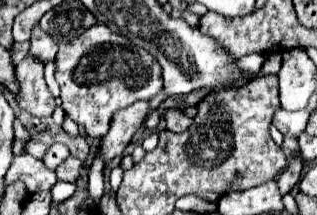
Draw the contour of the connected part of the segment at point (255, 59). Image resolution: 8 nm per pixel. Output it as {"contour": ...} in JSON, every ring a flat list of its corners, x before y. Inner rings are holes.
{"contour":[[252,53,252,55,248,55,248,57,238,59,238,63,240,63,240,67,248,67,248,71,260,73,260,67,262,67,262,63,266,61,268,55,270,55,270,53]]}

